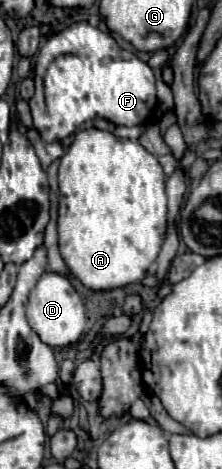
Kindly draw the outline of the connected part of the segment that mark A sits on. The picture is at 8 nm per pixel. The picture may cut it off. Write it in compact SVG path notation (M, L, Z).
M95 127L91 129L83 129L77 131L73 137L73 143L69 145L69 149L65 151L65 155L61 157L61 165L59 165L59 219L57 219L57 227L59 227L59 251L61 257L69 269L69 273L73 277L77 277L85 287L93 289L93 291L109 291L109 289L117 289L117 287L125 287L129 283L139 283L143 281L147 269L151 267L151 263L157 259L159 249L163 245L165 239L165 231L167 231L167 195L165 195L165 173L157 161L157 157L153 157L141 143L137 141L129 141L129 139L119 139L109 131L99 131Z

